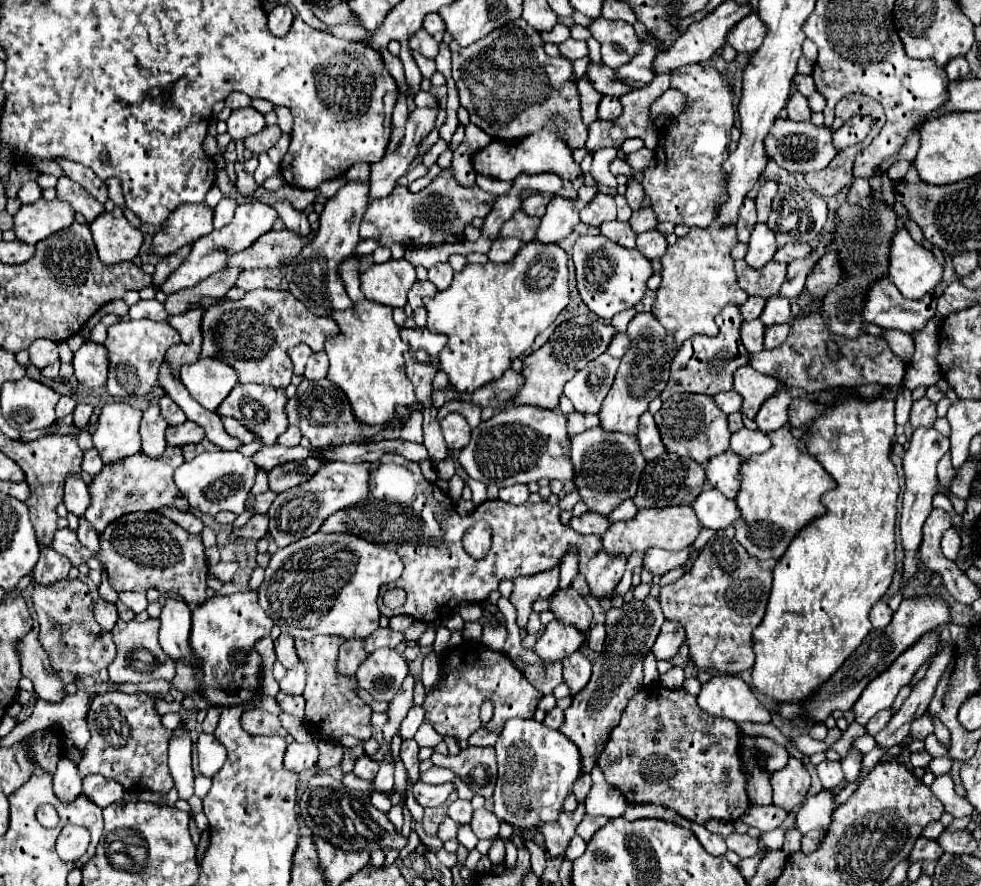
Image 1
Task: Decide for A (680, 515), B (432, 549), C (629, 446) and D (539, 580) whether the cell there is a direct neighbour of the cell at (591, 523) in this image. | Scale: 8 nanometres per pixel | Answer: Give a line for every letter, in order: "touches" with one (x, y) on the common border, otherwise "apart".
A: touches (606, 530)
B: touches (583, 534)
C: touches (598, 513)
D: apart

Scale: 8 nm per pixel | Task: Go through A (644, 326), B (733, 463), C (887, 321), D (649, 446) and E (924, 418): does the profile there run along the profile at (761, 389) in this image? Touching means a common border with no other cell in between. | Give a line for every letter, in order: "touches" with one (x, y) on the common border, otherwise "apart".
A: apart
B: apart
C: apart
D: apart
E: apart

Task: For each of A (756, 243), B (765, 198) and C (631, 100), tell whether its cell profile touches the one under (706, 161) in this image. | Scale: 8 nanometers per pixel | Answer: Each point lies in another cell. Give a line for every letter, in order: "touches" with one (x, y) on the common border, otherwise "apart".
A: apart
B: apart
C: touches (657, 141)

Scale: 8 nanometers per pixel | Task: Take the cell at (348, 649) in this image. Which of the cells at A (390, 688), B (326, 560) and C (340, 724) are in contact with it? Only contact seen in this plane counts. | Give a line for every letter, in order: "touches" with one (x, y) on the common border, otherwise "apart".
A: touches (360, 664)
B: touches (354, 638)
C: touches (336, 663)

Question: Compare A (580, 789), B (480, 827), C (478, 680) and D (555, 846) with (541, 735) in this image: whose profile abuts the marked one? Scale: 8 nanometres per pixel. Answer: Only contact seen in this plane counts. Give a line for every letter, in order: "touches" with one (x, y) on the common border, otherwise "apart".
A: touches (575, 782)
B: touches (496, 816)
C: touches (512, 718)
D: touches (551, 823)

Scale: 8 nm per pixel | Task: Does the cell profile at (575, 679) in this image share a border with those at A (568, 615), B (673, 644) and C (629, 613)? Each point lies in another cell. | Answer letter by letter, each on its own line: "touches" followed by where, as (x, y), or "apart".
A: apart
B: apart
C: touches (587, 681)

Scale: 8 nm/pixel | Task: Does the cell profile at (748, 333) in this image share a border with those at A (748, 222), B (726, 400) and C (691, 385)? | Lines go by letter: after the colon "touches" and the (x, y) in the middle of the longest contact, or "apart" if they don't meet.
A: apart
B: apart
C: touches (741, 339)

